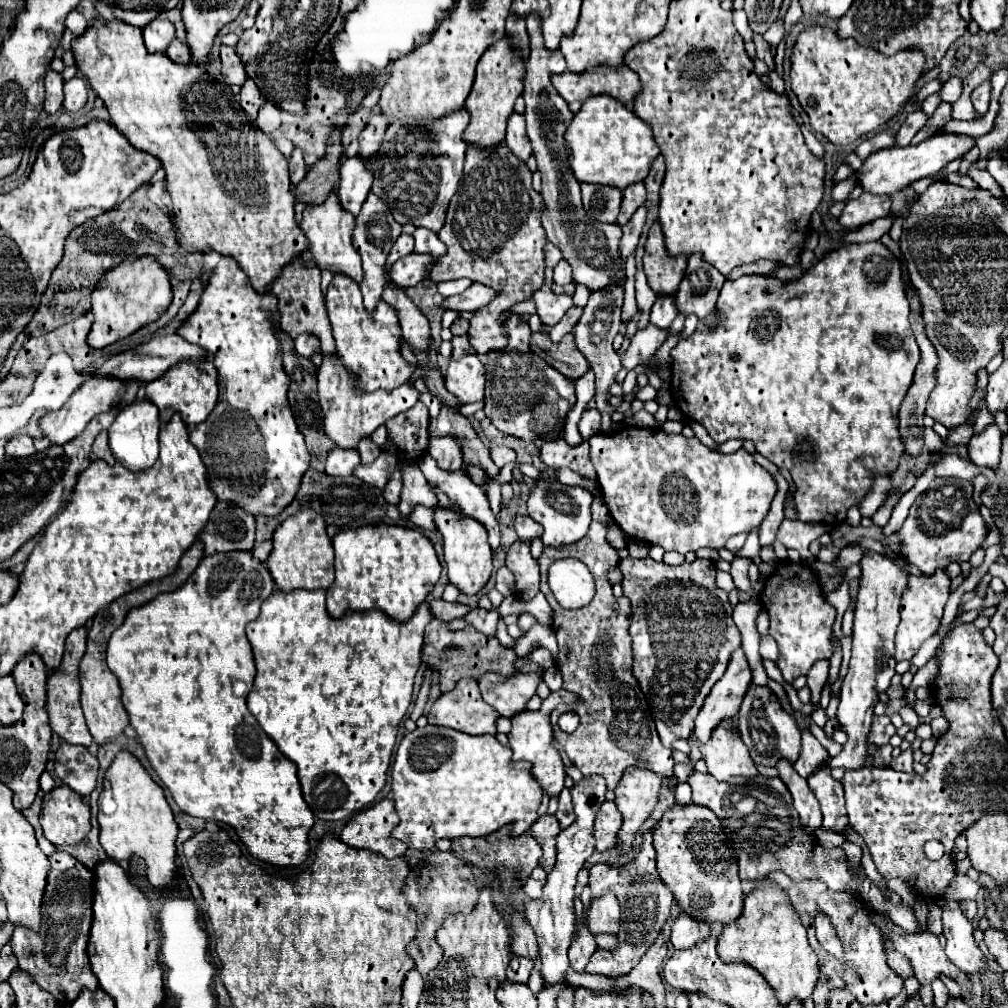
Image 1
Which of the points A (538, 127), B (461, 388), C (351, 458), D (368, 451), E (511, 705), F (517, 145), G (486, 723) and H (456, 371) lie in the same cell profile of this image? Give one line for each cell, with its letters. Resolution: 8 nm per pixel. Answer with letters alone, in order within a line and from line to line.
A
B H
C
D
E
F
G

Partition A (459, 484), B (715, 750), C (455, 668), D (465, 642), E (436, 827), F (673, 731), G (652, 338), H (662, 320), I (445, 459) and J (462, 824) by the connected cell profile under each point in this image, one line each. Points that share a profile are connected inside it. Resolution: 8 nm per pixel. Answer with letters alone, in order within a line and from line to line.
A
B
C D
E J
F
G
H
I

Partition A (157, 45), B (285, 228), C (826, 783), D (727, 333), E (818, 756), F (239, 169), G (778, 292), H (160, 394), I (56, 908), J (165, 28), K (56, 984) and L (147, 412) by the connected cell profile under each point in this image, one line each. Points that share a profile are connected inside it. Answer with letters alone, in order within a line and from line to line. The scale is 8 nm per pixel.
A J
B F
C
D G
E
H
I K
L

